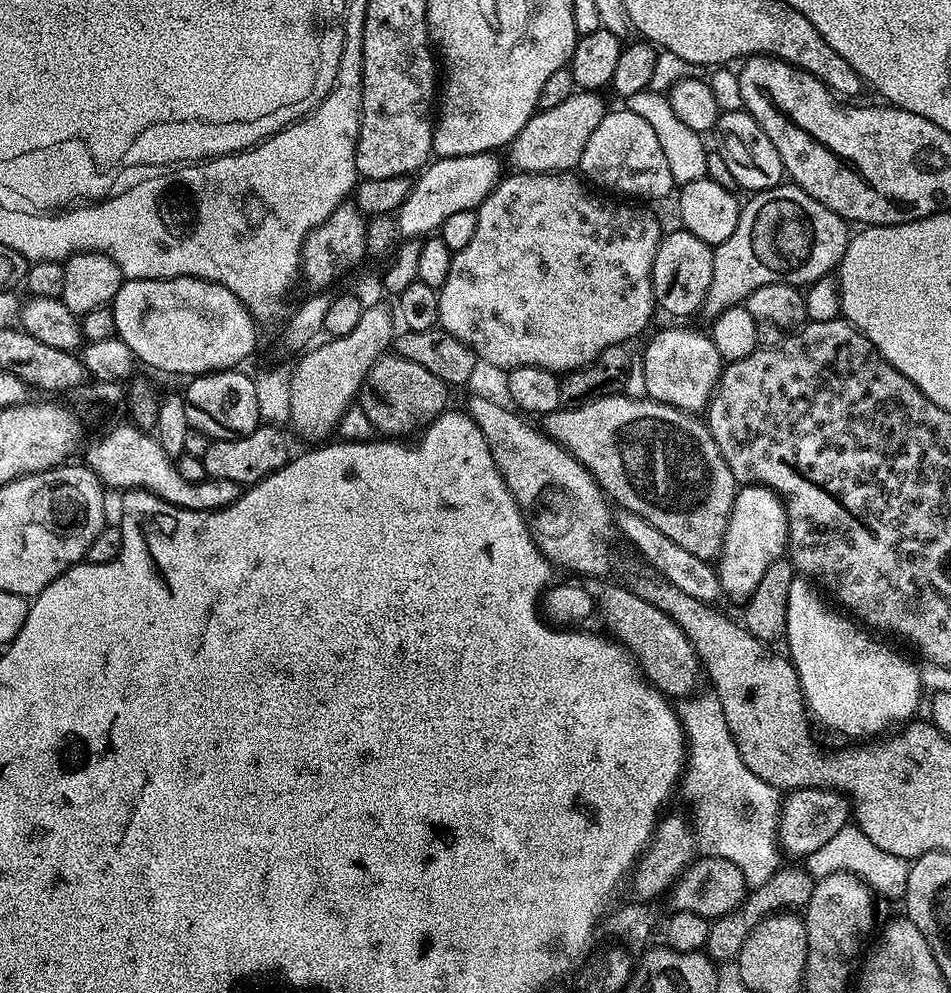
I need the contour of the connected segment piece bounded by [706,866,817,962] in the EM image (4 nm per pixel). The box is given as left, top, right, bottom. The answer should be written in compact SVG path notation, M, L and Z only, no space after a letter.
M781 866L777 868L775 874L766 878L766 882L762 882L762 886L751 889L745 895L744 902L739 908L729 912L726 916L719 916L718 919L711 921L706 945L707 955L716 962L728 959L731 961L739 956L742 942L748 937L750 930L754 930L754 926L758 926L758 922L762 922L773 912L803 909L814 894L816 882L817 877L813 876L807 867L787 868L787 866Z

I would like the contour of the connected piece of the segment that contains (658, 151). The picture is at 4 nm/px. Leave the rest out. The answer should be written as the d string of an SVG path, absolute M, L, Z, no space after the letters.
M627 110L605 111L602 122L598 122L594 134L590 134L586 142L586 150L582 150L578 168L593 185L601 184L596 186L625 192L628 198L649 196L652 200L660 200L670 195L672 188L674 192L670 166L666 163L666 154L662 154L662 142L658 142L658 134L654 134L646 118Z

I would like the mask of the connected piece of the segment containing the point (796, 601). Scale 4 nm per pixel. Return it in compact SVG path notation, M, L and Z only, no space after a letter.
M794 578L787 598L792 636L792 650L789 650L788 656L799 675L800 688L811 715L838 732L860 736L856 738L867 737L864 735L874 734L892 722L913 717L910 715L920 698L920 676L917 670L900 655L872 640L868 636L870 634L847 615L828 609L814 591L815 587L809 581Z

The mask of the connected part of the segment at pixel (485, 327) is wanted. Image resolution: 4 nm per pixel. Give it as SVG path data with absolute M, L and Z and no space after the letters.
M517 171L515 175L505 175L479 204L479 207L475 209L478 227L474 230L473 240L467 246L462 246L462 250L452 253L450 274L446 274L446 282L438 290L440 293L439 327L449 332L454 338L461 340L466 346L470 346L470 350L475 352L479 359L505 370L518 366L538 366L549 368L551 372L557 374L572 372L575 368L586 366L594 358L598 358L598 354L602 354L602 350L610 346L627 345L628 340L634 339L647 326L648 319L651 318L652 312L654 313L652 267L654 266L654 254L660 245L662 227L660 228L654 213L647 212L644 208L635 208L632 205L635 203L632 202L619 204L616 200L607 200L606 197L599 196L599 194L604 194L593 190L579 175L572 172Z

